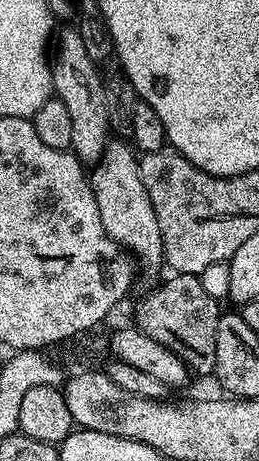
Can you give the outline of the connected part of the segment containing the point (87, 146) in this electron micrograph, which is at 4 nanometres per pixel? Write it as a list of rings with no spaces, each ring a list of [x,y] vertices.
[[[75,26],[65,27],[68,28],[61,35],[59,32],[55,36],[54,50],[50,55],[52,90],[55,98],[60,99],[62,105],[66,105],[70,116],[72,154],[85,165],[95,165],[102,157],[110,137],[104,77],[101,68],[90,57],[90,53],[86,53],[86,45],[82,45],[82,37],[76,32]]]

